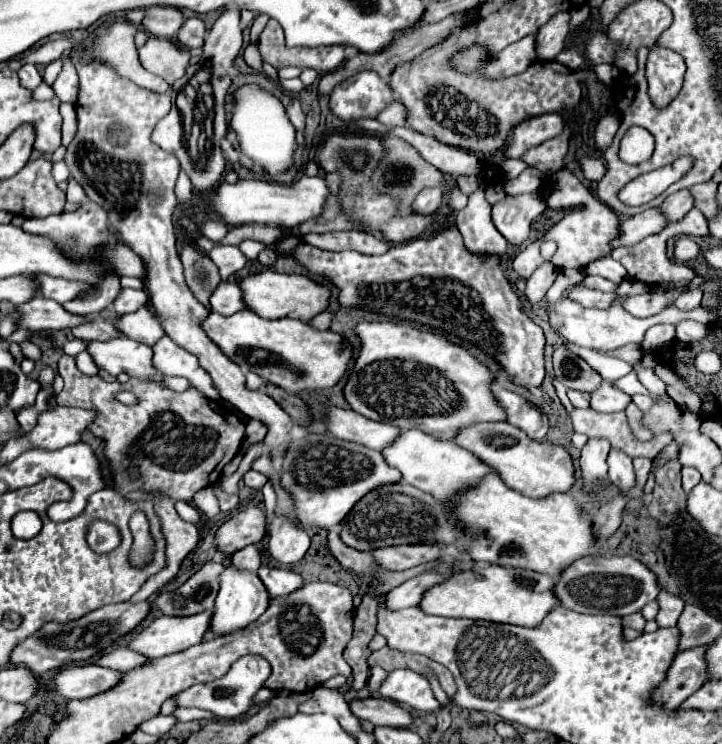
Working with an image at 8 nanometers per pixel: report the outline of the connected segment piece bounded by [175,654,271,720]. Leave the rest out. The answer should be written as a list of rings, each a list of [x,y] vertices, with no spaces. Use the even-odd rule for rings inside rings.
[[[249,654],[249,656],[243,656],[239,658],[227,676],[219,678],[219,680],[213,680],[213,682],[207,682],[207,684],[195,684],[179,694],[175,694],[177,698],[177,704],[183,706],[183,708],[189,708],[189,706],[195,706],[195,708],[203,708],[203,710],[211,710],[215,716],[219,718],[239,718],[241,714],[249,712],[253,708],[253,698],[255,694],[263,688],[265,680],[269,678],[271,674],[271,666],[265,658],[257,656],[257,654]]]

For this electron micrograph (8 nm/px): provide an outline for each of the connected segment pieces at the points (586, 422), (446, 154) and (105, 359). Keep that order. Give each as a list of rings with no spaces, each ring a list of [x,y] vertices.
[[[573,408],[571,412],[571,422],[575,432],[581,432],[589,438],[603,436],[609,440],[609,444],[617,450],[623,450],[631,458],[645,456],[645,458],[655,458],[667,444],[671,444],[671,434],[659,434],[647,442],[637,440],[625,420],[625,414],[599,414],[597,410],[591,408]]]
[[[391,128],[391,134],[403,138],[411,146],[415,146],[419,150],[419,154],[423,158],[427,158],[429,164],[435,164],[441,172],[447,172],[453,176],[461,176],[461,174],[471,176],[471,174],[481,172],[481,164],[479,164],[479,158],[475,154],[445,146],[431,136],[419,134],[419,132],[409,130],[409,128]]]
[[[113,338],[109,342],[89,342],[89,354],[113,376],[127,372],[131,378],[163,384],[163,374],[153,366],[153,350],[131,338]]]

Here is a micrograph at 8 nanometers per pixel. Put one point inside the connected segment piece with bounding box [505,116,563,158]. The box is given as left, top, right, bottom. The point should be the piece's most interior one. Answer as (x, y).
(534, 131)

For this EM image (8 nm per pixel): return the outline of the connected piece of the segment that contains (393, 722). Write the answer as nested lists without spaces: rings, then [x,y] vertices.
[[[365,698],[353,700],[351,712],[361,718],[369,720],[375,726],[391,726],[391,728],[409,728],[413,724],[411,714],[401,708],[399,704],[383,698]]]

